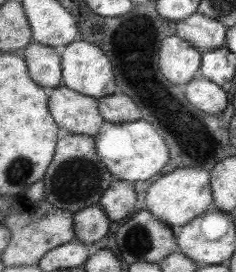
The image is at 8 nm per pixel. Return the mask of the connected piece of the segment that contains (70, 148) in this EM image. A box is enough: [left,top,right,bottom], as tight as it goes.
[43,133,113,214]

